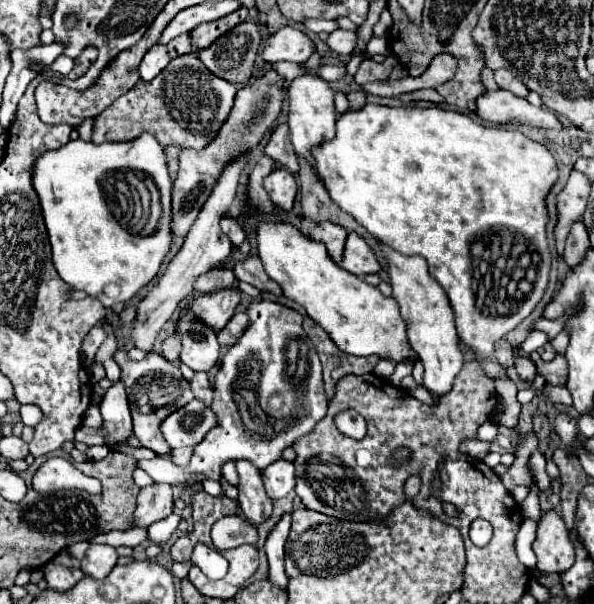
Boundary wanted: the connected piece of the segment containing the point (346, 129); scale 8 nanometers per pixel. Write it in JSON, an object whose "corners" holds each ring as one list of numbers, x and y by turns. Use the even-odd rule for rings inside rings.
{"corners":[[364,104,360,110,340,114,336,136,314,146,312,156,318,166,318,176,336,206,360,222,380,244,406,256,422,256,428,262,430,276,450,298,462,344,476,356,492,356,494,344,516,328,540,302,550,272,544,198,558,178,556,162,540,142,516,130,476,124,456,110],[492,228,498,228,498,232,514,230,514,244,510,234,504,232,498,270,488,272,488,288,474,290,470,244,482,234,490,234]]}

